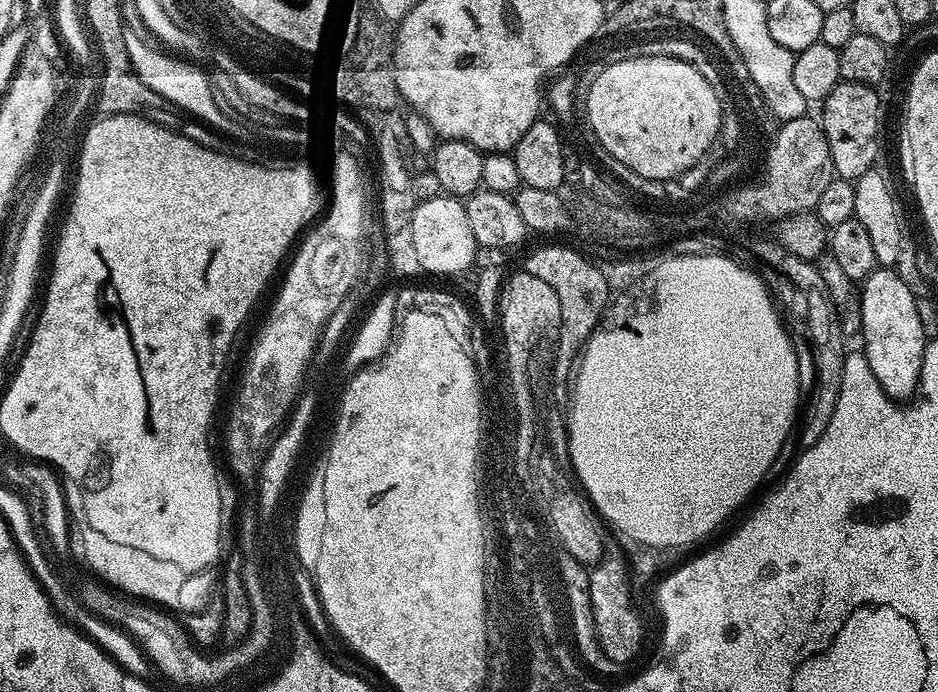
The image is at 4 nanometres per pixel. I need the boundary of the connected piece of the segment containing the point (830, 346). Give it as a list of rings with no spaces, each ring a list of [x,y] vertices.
[[[794,256],[783,257],[779,261],[780,272],[804,295],[804,328],[808,331],[808,344],[812,347],[812,364],[816,367],[816,385],[812,388],[812,393],[807,393],[806,403],[802,408],[802,424],[804,420],[804,429],[800,432],[801,445],[816,444],[818,438],[822,438],[826,426],[830,426],[830,418],[834,414],[834,406],[838,406],[838,394],[842,386],[842,370],[844,369],[844,357],[846,355],[846,338],[840,329],[838,322],[838,314],[834,310],[832,300],[828,296],[826,290],[826,282],[822,282],[822,274],[819,267],[813,261],[803,260]]]

